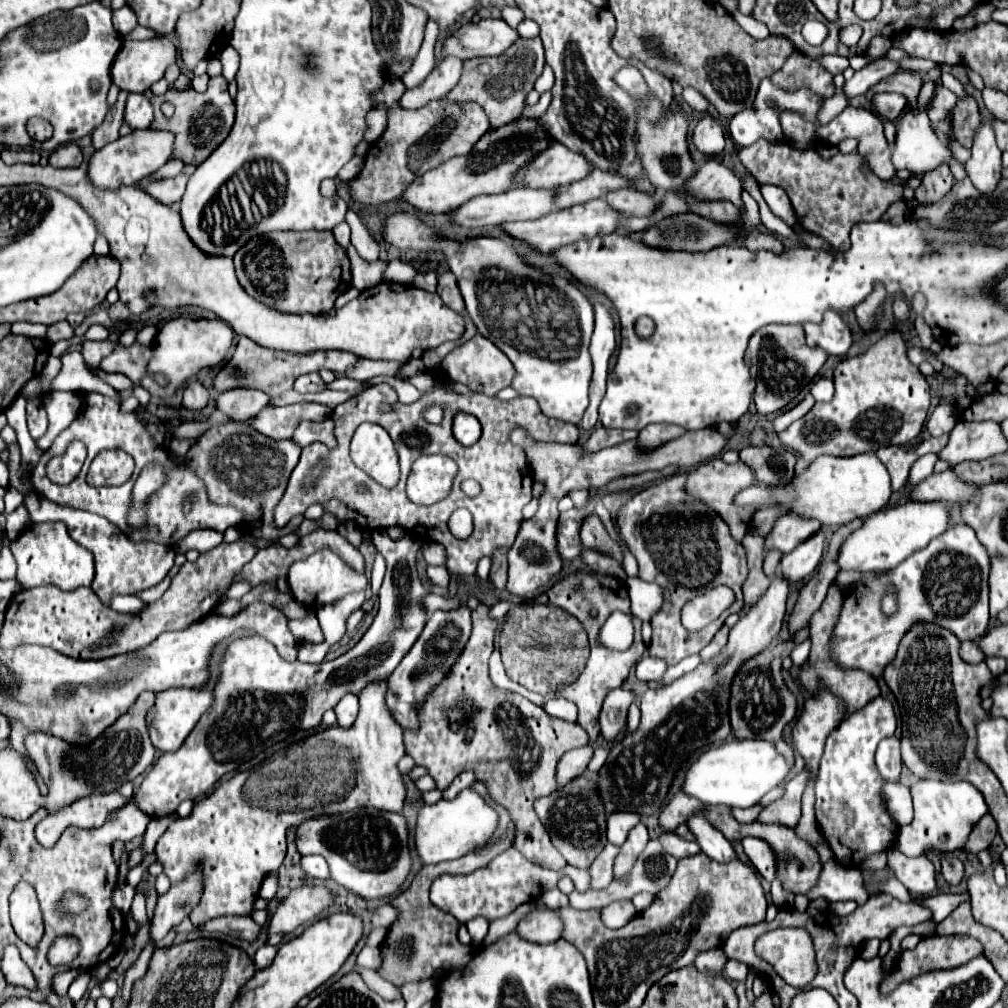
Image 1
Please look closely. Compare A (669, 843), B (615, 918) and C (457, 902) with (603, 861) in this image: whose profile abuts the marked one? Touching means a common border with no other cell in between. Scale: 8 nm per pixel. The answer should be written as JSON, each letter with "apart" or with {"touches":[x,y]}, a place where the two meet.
{"A":"apart","B":"apart","C":{"touches":[590,879]}}

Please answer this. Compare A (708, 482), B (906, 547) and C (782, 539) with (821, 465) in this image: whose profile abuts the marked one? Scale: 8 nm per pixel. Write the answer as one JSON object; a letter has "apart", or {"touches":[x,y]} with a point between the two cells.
{"A":{"touches":[745,504]},"B":{"touches":[872,514]},"C":{"touches":[807,517]}}

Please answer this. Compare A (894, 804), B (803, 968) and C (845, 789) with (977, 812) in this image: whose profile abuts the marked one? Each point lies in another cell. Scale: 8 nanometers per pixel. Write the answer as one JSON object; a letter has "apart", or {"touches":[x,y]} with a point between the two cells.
{"A":{"touches":[912,808]},"B":"apart","C":{"touches":[897,836]}}

